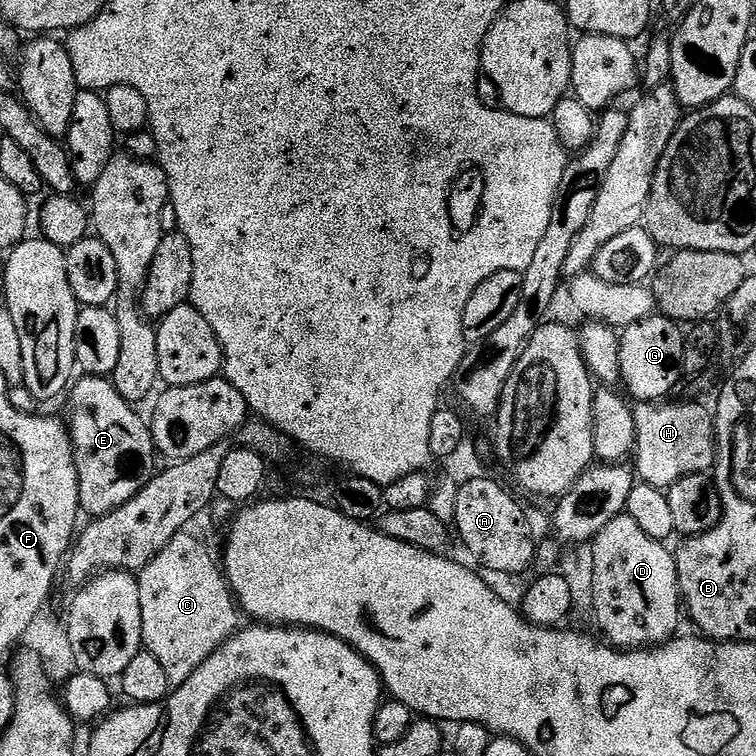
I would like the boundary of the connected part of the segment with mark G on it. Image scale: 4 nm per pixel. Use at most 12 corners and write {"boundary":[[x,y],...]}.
{"boundary":[[653,314],[619,333],[620,377],[638,402],[685,379],[686,332]]}

